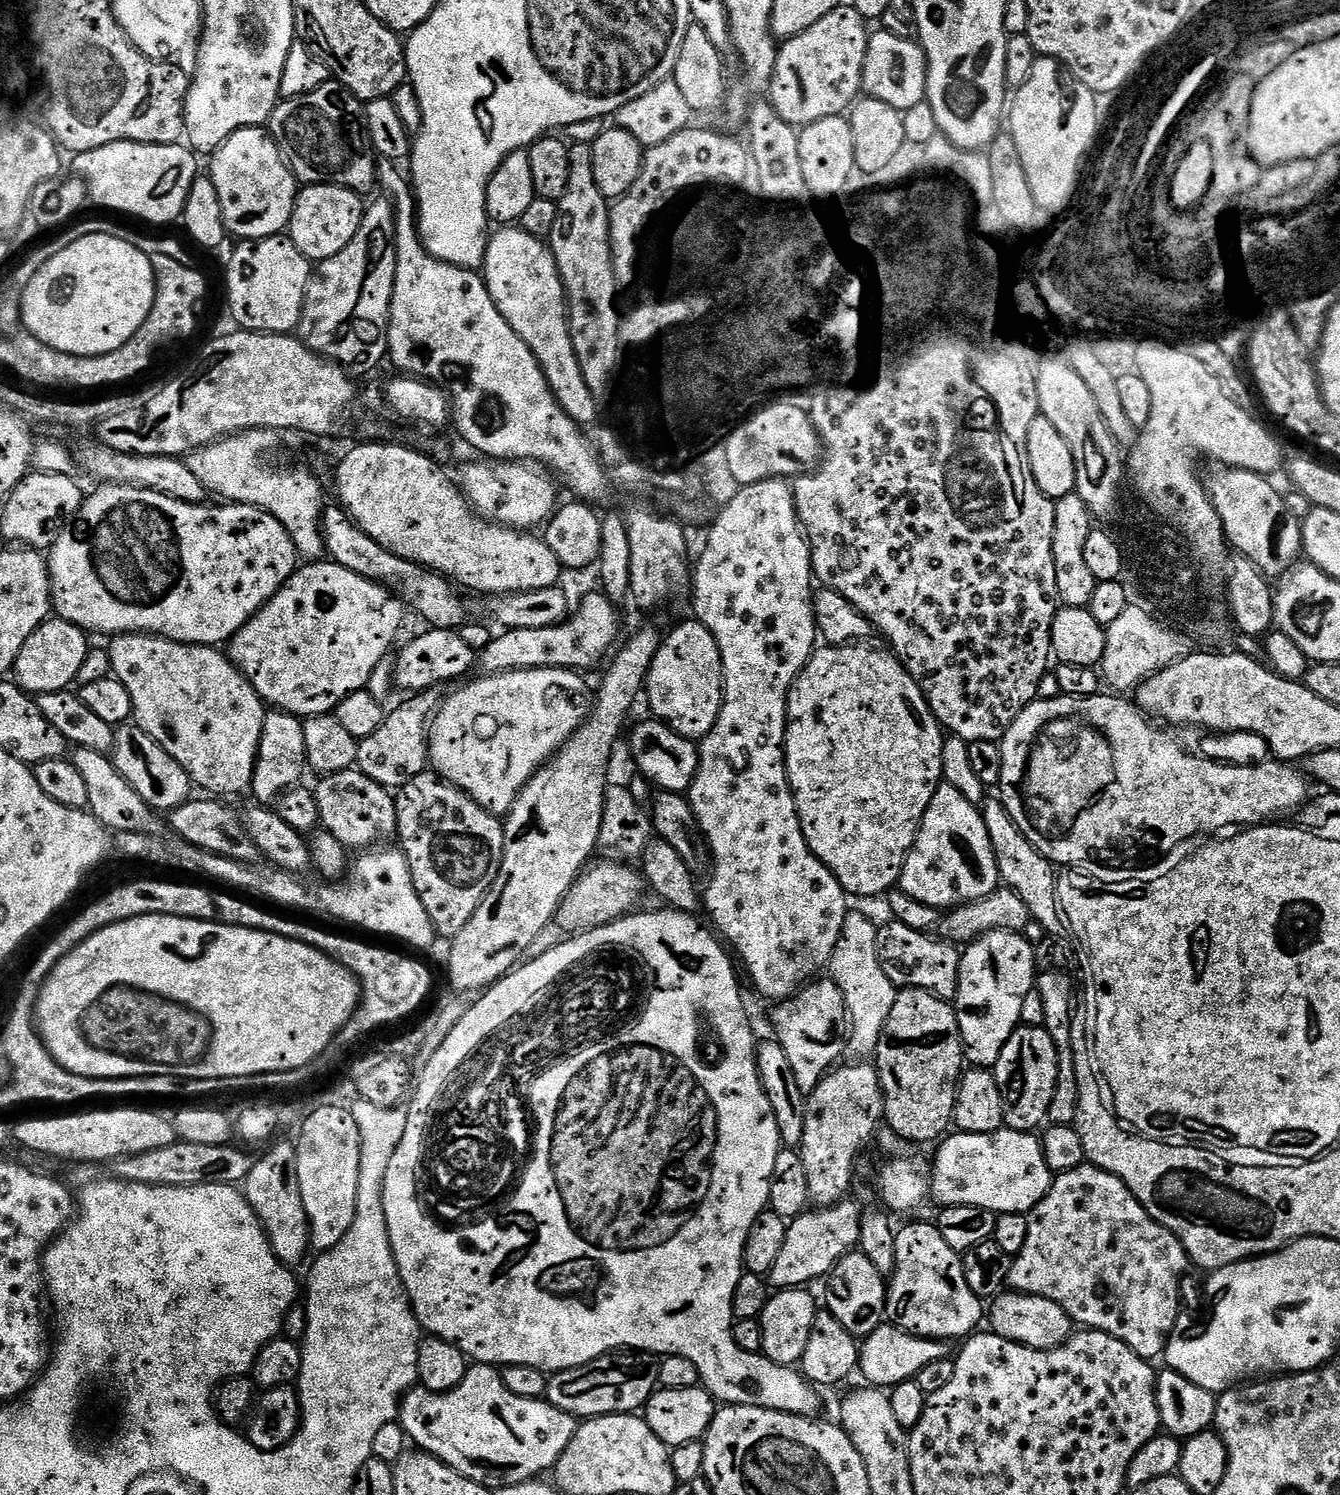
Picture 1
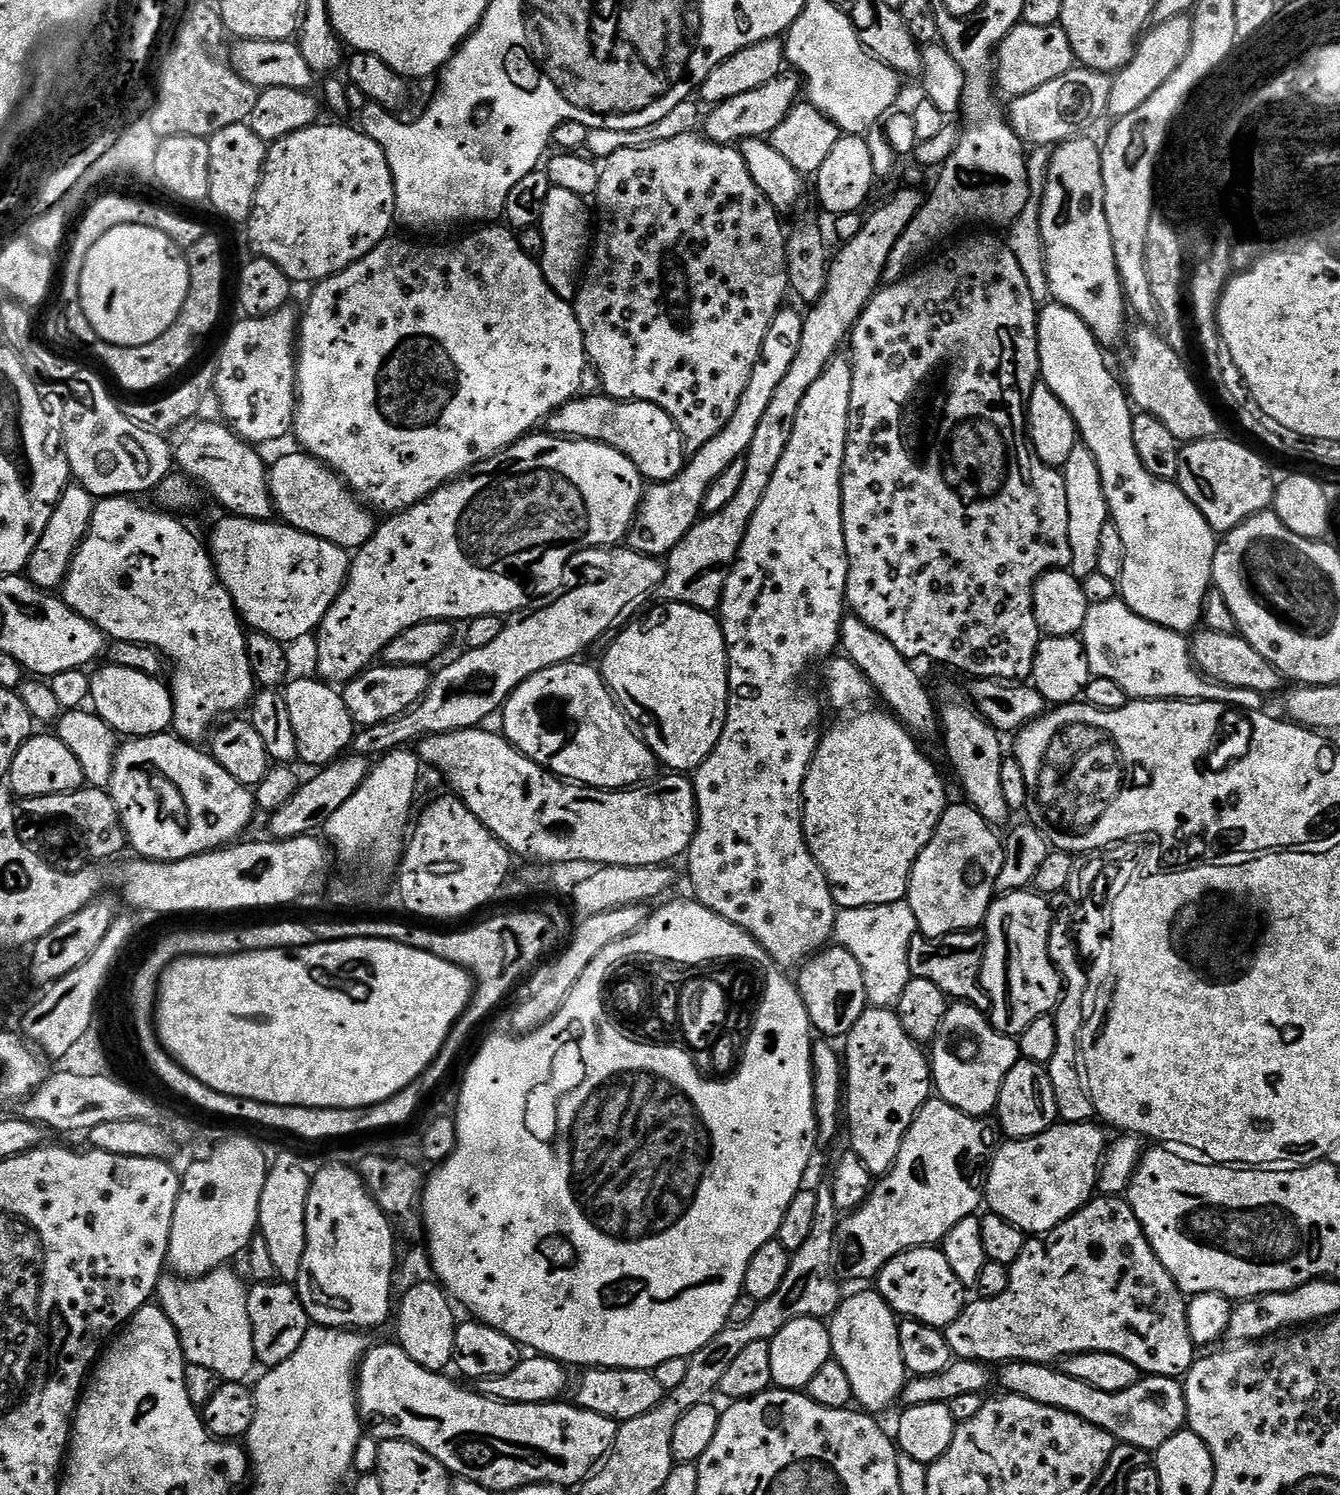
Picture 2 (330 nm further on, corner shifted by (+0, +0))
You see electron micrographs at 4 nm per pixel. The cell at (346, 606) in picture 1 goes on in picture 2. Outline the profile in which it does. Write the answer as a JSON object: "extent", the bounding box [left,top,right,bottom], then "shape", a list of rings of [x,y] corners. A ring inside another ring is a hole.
{"extent":[315,434,646,681],"shape":[[[529,434],[524,439],[514,442],[506,450],[476,465],[471,474],[465,474],[453,480],[451,484],[445,484],[437,492],[433,492],[422,502],[410,506],[406,511],[389,515],[385,519],[388,521],[385,524],[383,521],[372,537],[351,557],[348,580],[344,583],[344,589],[330,606],[326,618],[320,624],[318,635],[315,637],[315,640],[317,639],[316,664],[320,667],[319,675],[325,681],[353,680],[375,661],[372,660],[375,656],[377,659],[383,653],[384,647],[391,640],[398,638],[398,634],[402,634],[402,630],[410,630],[410,626],[418,626],[418,622],[427,620],[467,622],[482,614],[494,614],[507,618],[518,610],[531,608],[535,601],[551,596],[564,583],[564,571],[570,558],[574,558],[574,554],[587,548],[616,546],[627,537],[632,529],[632,523],[636,520],[636,514],[640,510],[640,503],[644,501],[646,491],[646,481],[640,475],[638,466],[634,466],[634,462],[630,462],[630,458],[614,446],[606,446],[593,440],[573,440],[551,434],[536,435],[540,434]]]}

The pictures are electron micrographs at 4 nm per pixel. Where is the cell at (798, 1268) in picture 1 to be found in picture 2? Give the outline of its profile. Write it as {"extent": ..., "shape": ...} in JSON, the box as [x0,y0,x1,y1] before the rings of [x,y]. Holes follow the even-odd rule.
{"extent":[834,1098,998,1280],"shape":[[[929,1098],[920,1107],[910,1130],[906,1130],[902,1138],[896,1165],[873,1183],[872,1192],[863,1206],[847,1213],[837,1223],[834,1268],[841,1277],[849,1276],[852,1280],[879,1277],[886,1262],[899,1252],[939,1245],[962,1218],[975,1216],[981,1211],[980,1204],[982,1208],[986,1200],[990,1157],[998,1147],[997,1129],[992,1129],[988,1123],[987,1119],[962,1114],[962,1110],[939,1098]]]}

